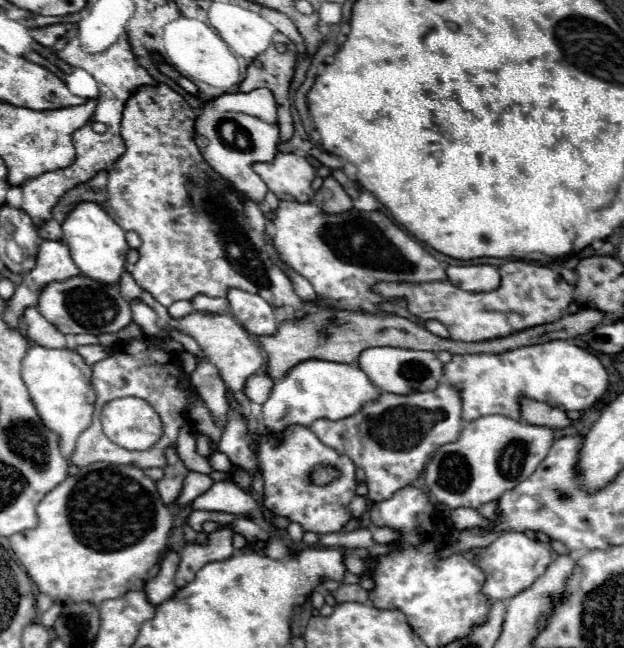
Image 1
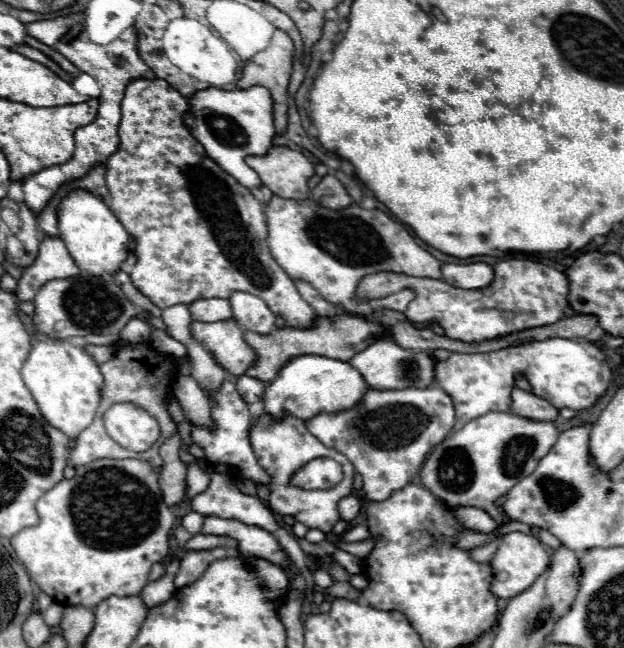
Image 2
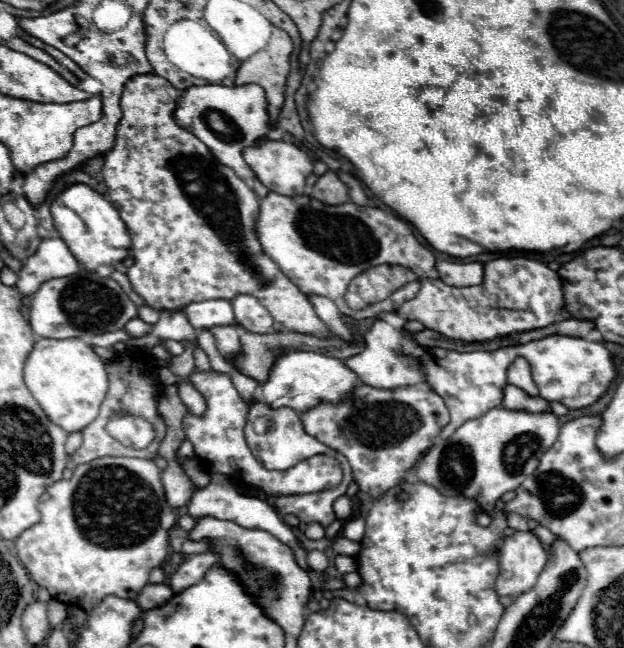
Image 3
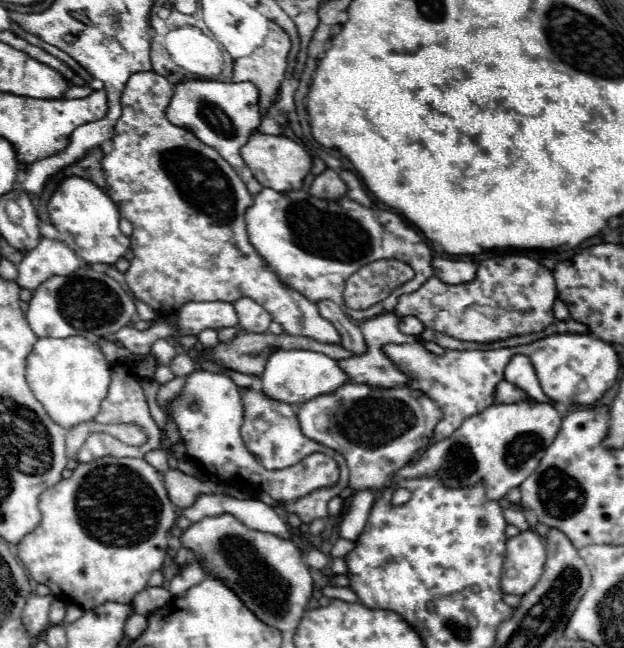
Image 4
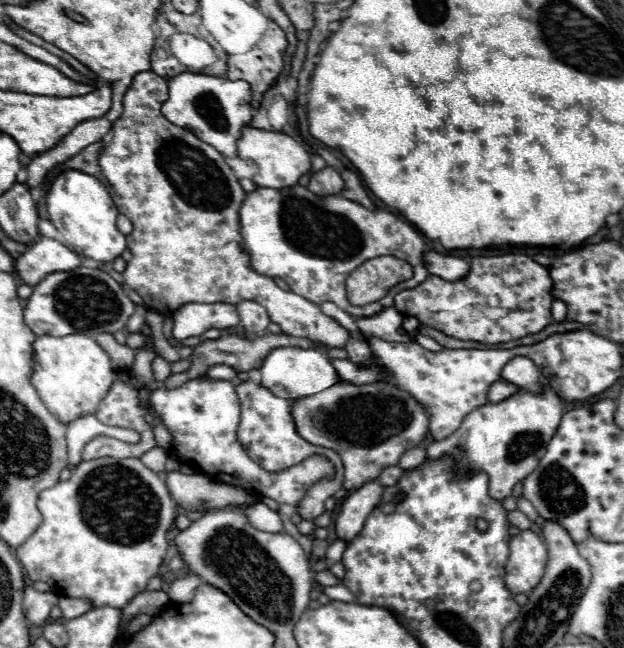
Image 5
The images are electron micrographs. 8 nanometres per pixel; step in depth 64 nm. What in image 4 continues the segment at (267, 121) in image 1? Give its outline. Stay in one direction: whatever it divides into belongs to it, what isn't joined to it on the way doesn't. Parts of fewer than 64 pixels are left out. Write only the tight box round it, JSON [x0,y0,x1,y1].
[168,80,262,168]

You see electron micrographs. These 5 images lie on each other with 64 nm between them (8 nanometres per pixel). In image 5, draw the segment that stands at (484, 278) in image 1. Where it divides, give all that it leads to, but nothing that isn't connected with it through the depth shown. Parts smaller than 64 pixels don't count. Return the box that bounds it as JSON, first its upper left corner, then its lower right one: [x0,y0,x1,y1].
[424,250,470,282]

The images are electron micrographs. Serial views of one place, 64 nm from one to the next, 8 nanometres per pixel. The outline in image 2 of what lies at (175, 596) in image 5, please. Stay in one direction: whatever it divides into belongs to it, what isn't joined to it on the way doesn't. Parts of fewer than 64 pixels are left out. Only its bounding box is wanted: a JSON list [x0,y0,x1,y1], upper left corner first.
[174,548,228,588]

